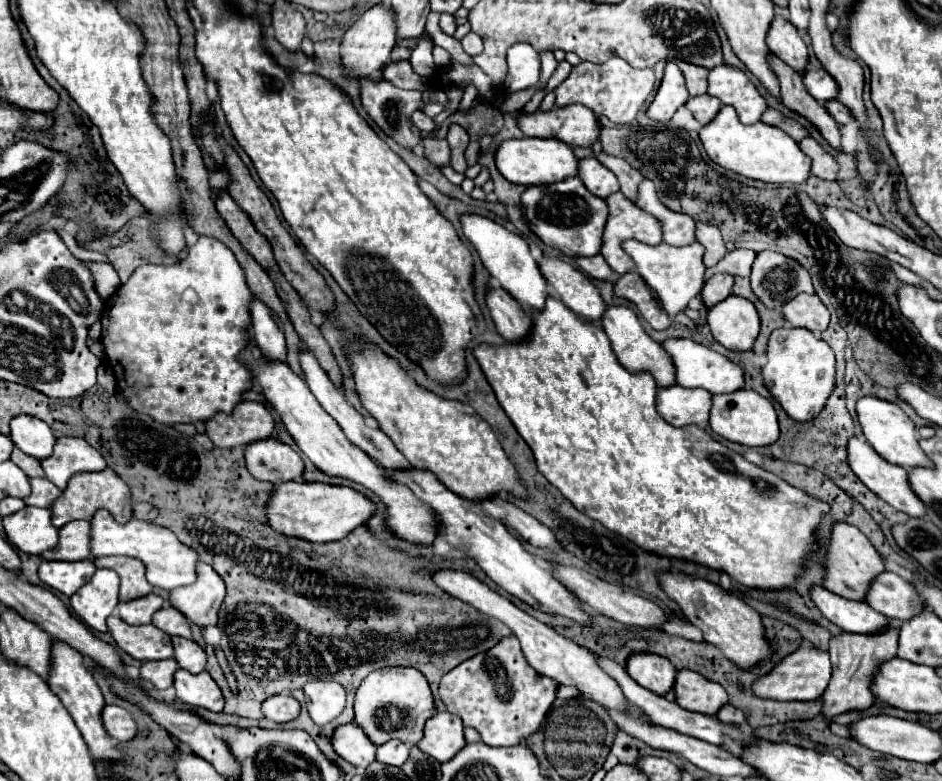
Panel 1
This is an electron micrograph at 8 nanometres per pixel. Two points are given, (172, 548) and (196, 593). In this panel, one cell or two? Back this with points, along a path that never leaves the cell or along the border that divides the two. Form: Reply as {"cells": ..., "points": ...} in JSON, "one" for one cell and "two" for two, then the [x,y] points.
{"cells":"two","points":[[170,593],[171,590],[175,590],[175,588],[190,586],[192,583],[196,582],[197,566],[200,561]]}

